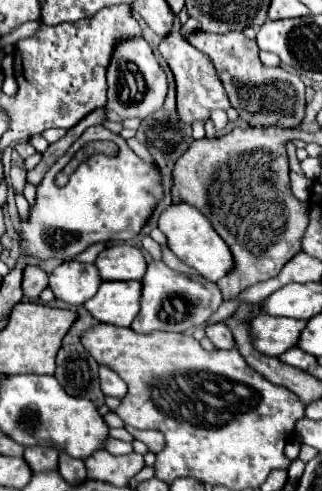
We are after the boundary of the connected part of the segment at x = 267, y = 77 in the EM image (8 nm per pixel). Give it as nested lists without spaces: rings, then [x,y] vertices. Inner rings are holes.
[[[200,30],[200,32],[190,34],[188,42],[194,48],[198,48],[200,52],[204,52],[212,60],[212,64],[214,64],[214,68],[216,68],[216,72],[218,72],[218,76],[220,76],[220,80],[222,80],[222,84],[226,88],[230,104],[238,110],[238,114],[240,114],[242,120],[246,120],[252,126],[274,126],[274,124],[284,126],[284,128],[296,128],[296,126],[300,126],[300,122],[304,120],[304,106],[306,106],[306,100],[304,100],[304,82],[296,74],[290,74],[290,72],[282,70],[280,66],[276,66],[276,68],[264,66],[260,62],[260,58],[258,58],[258,44],[256,44],[256,40],[246,38],[242,32],[208,34],[208,32]]]

